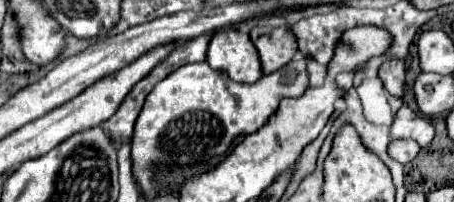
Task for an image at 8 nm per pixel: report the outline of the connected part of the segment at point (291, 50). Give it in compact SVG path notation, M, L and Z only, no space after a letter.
M253 27L249 35L259 51L261 71L265 75L287 65L297 53L297 39L293 39L287 27Z

